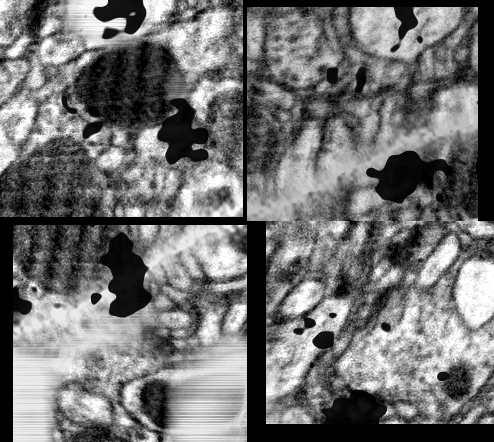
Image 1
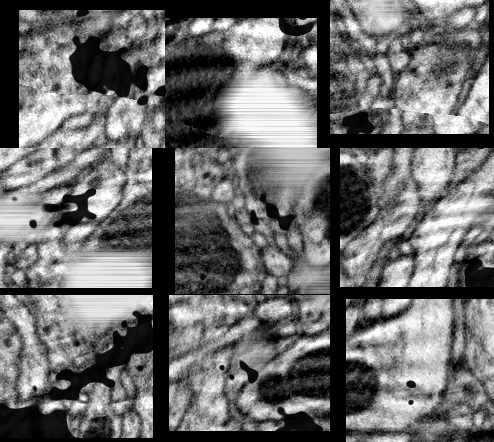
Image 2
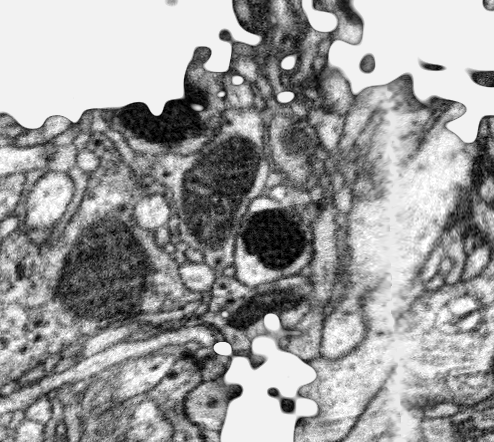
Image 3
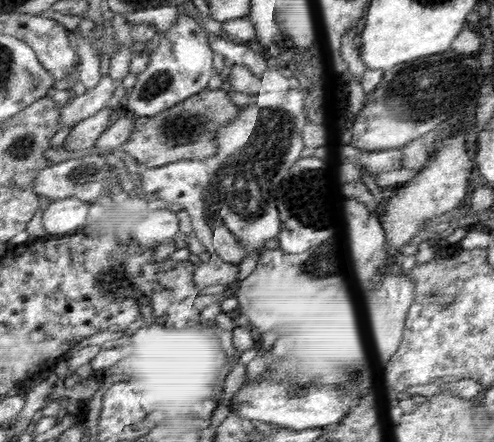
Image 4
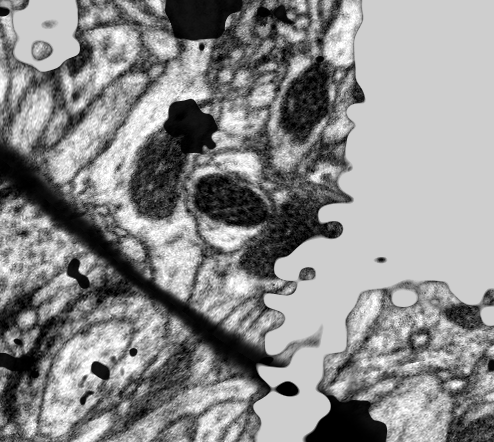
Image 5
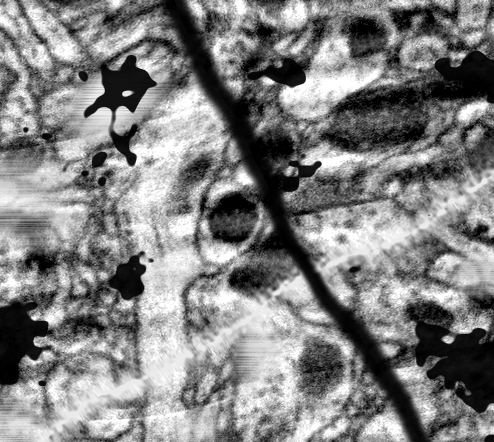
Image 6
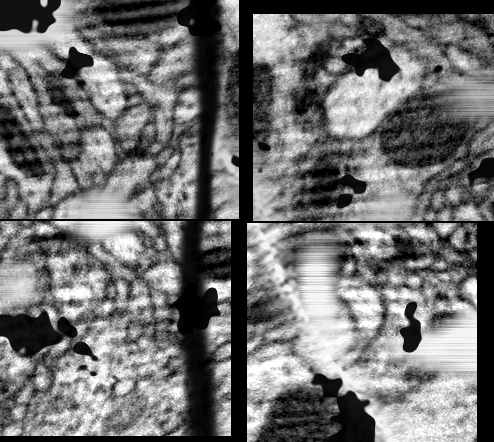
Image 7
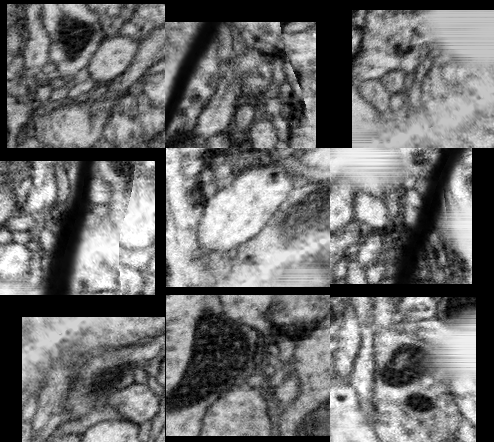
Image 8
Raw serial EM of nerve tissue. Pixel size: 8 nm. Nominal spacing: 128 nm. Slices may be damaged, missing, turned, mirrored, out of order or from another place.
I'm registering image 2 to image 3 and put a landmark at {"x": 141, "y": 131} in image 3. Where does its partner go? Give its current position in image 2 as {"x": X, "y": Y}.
{"x": 182, "y": 147}

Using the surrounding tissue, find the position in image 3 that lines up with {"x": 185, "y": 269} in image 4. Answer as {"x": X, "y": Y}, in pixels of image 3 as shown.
{"x": 163, "y": 262}

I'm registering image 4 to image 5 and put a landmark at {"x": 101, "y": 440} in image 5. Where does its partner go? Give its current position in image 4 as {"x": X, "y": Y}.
{"x": 154, "y": 440}

